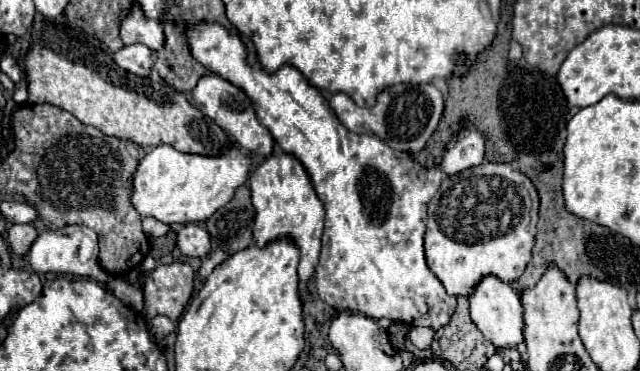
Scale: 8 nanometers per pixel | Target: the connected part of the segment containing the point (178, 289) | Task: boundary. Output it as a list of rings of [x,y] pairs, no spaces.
[[[169,263],[155,267],[143,283],[145,317],[165,315],[177,323],[191,299],[195,273],[189,263]]]

